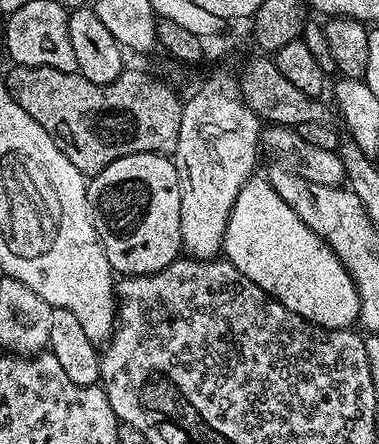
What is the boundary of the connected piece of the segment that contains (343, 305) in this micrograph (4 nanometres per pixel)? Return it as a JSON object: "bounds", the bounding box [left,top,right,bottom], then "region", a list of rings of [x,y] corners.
{"bounds":[222,178,360,331],"region":[[[250,178],[240,189],[227,222],[222,251],[244,277],[309,323],[330,331],[345,331],[359,322],[360,297],[348,269],[272,189],[269,178]]]}

